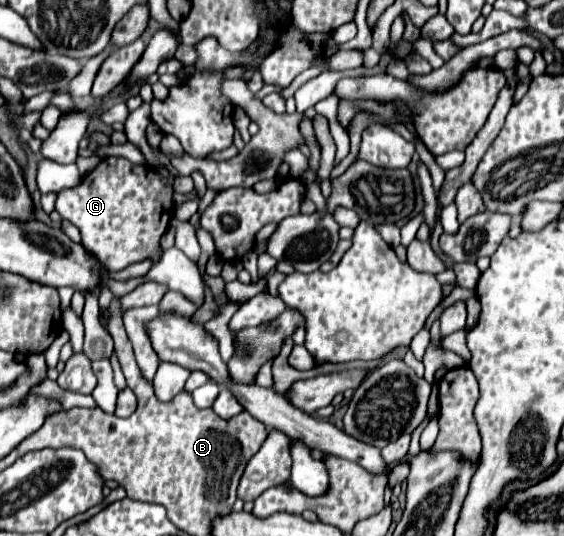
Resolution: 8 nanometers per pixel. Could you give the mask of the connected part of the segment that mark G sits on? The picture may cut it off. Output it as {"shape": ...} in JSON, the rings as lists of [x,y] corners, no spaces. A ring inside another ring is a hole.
{"shape":[[[107,157],[99,161],[99,165],[89,173],[89,181],[91,185],[87,185],[87,175],[85,175],[77,187],[61,191],[55,201],[57,213],[63,219],[71,221],[81,231],[81,239],[87,251],[91,251],[99,259],[99,263],[107,267],[107,271],[121,271],[145,259],[157,263],[163,255],[159,239],[167,231],[173,215],[173,189],[163,183],[161,173],[145,165],[135,165],[125,157]]]}

